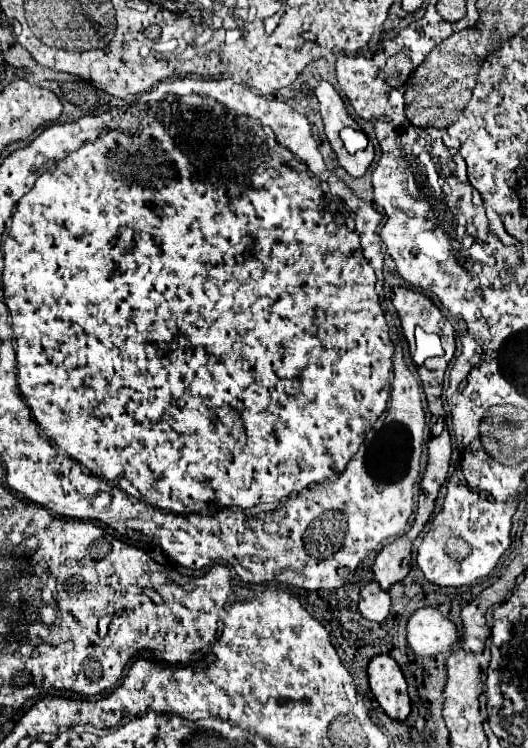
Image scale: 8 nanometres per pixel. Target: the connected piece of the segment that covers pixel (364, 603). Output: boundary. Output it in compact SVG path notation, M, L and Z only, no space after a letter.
M371 580L363 590L361 590L361 600L359 600L359 612L373 622L383 622L389 616L391 608L391 598L389 594L379 588L375 580Z

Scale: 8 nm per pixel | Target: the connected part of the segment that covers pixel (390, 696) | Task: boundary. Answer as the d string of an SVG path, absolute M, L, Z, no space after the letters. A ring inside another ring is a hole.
M375 656L367 668L369 686L381 704L381 708L393 720L407 720L411 714L411 702L407 694L407 682L391 656Z

